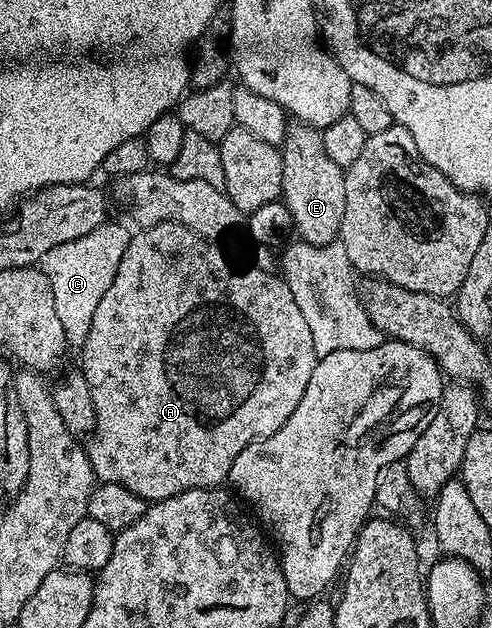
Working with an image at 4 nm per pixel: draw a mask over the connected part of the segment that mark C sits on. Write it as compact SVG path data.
M107 222L82 238L72 238L70 242L64 242L62 246L56 246L44 254L40 267L50 277L56 314L60 318L60 326L64 326L66 342L71 349L80 350L84 346L88 329L92 326L92 314L96 314L96 305L100 303L100 298L104 298L104 290L112 286L112 278L116 278L116 269L120 266L120 258L124 258L124 250L128 250L131 235L131 229L126 229L124 225Z

